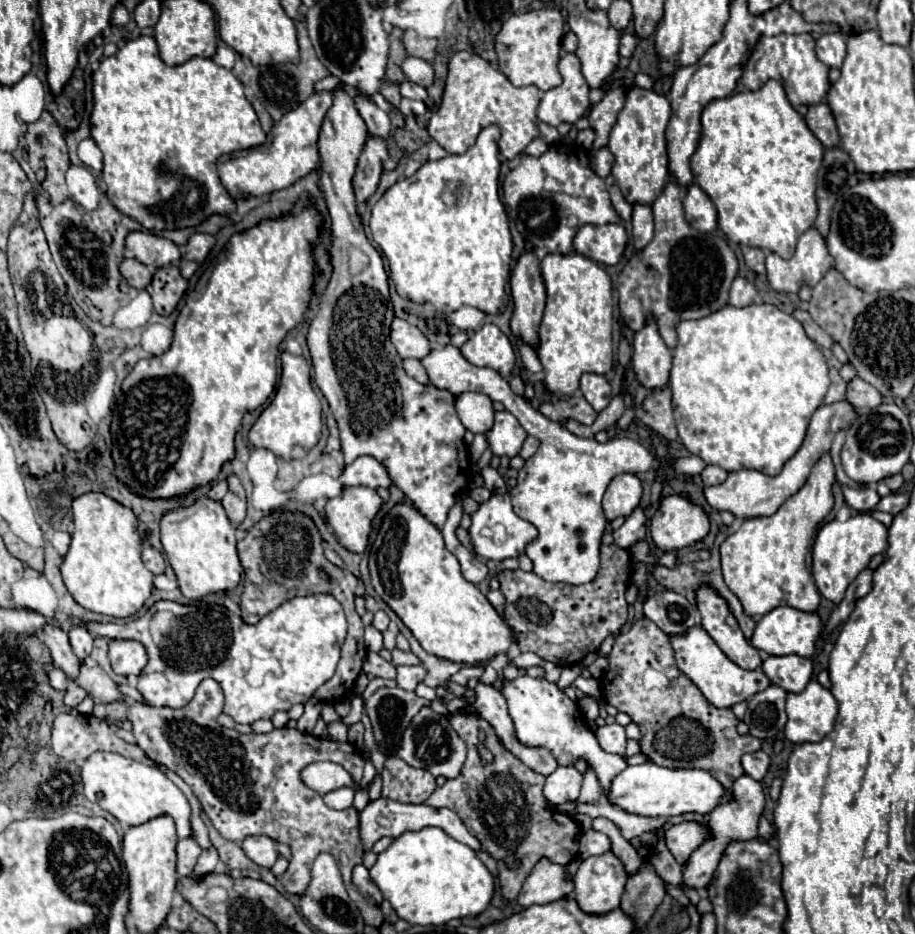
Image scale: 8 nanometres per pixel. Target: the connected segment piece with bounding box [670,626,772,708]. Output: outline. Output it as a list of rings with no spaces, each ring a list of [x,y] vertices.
[[[692,626],[684,634],[670,634],[670,644],[674,648],[674,660],[680,672],[686,674],[716,708],[732,708],[772,684],[760,668],[744,670],[732,662],[700,626]]]

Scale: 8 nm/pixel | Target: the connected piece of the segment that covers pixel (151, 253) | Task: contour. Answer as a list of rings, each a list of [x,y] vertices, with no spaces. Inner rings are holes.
[[[128,232],[125,239],[125,256],[135,258],[150,268],[162,268],[180,262],[178,246],[152,232]]]

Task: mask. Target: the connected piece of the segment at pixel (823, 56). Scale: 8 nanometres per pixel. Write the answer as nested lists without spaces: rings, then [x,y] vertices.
[[[822,34],[816,42],[816,56],[828,68],[840,68],[846,56],[846,40],[840,34]]]

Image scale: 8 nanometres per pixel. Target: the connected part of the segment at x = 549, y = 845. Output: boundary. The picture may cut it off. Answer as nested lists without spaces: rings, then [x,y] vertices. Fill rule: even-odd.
[[[460,712],[452,716],[450,724],[464,740],[468,748],[468,756],[460,774],[452,780],[446,780],[444,786],[436,788],[436,792],[432,792],[426,804],[434,808],[444,806],[458,814],[458,818],[464,822],[468,832],[474,838],[478,838],[482,848],[496,860],[502,896],[506,900],[516,900],[524,884],[524,878],[532,870],[532,864],[540,860],[540,856],[552,856],[556,864],[570,864],[578,856],[580,826],[570,816],[566,816],[566,826],[554,820],[554,812],[548,808],[548,800],[542,794],[546,778],[530,770],[522,760],[518,760],[514,754],[502,748],[494,728],[484,718],[472,712]],[[480,730],[486,732],[484,744],[494,754],[494,762],[490,766],[480,764],[480,756],[478,756]],[[508,856],[518,858],[520,864],[516,868],[508,868],[504,862]]]

